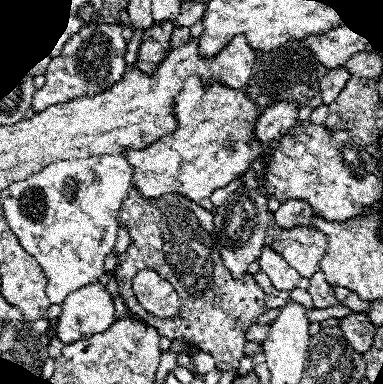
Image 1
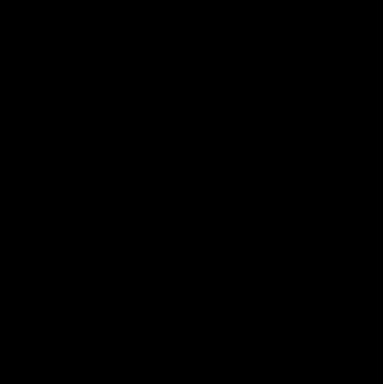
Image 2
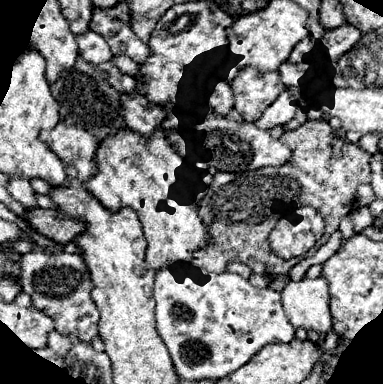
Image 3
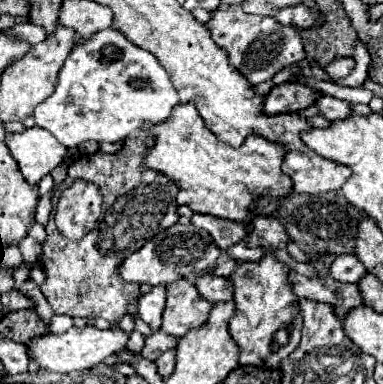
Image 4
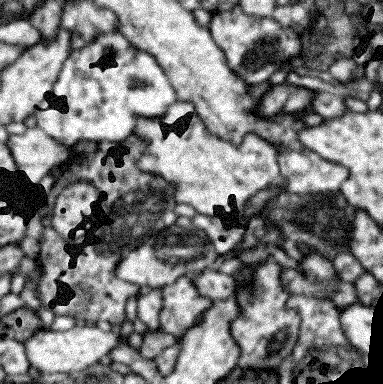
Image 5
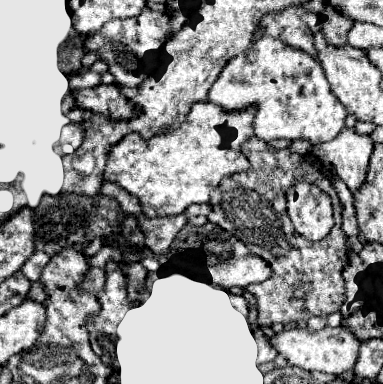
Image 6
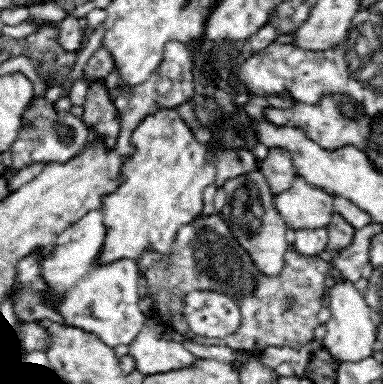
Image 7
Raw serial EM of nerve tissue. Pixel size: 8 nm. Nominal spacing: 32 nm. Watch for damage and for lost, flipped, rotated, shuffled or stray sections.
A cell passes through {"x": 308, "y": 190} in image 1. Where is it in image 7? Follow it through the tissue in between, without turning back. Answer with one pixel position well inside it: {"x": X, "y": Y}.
{"x": 336, "y": 120}

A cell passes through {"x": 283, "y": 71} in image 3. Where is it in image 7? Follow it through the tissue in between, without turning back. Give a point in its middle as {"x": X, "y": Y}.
{"x": 341, "y": 233}

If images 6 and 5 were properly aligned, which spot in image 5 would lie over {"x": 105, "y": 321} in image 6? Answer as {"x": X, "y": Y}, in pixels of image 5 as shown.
{"x": 277, "y": 321}

